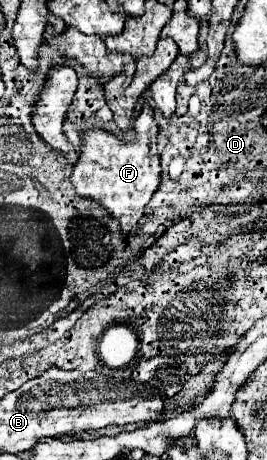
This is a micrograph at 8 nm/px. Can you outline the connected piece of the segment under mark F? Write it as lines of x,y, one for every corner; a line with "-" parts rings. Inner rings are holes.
143,103
139,117
133,123
135,139
123,141
113,133
91,127
81,137
81,153
73,167
71,183
81,197
93,199
103,205
119,223
123,233
129,233
137,221
143,217
145,205
151,201
159,187
161,165
157,151
157,123
153,119
153,109

